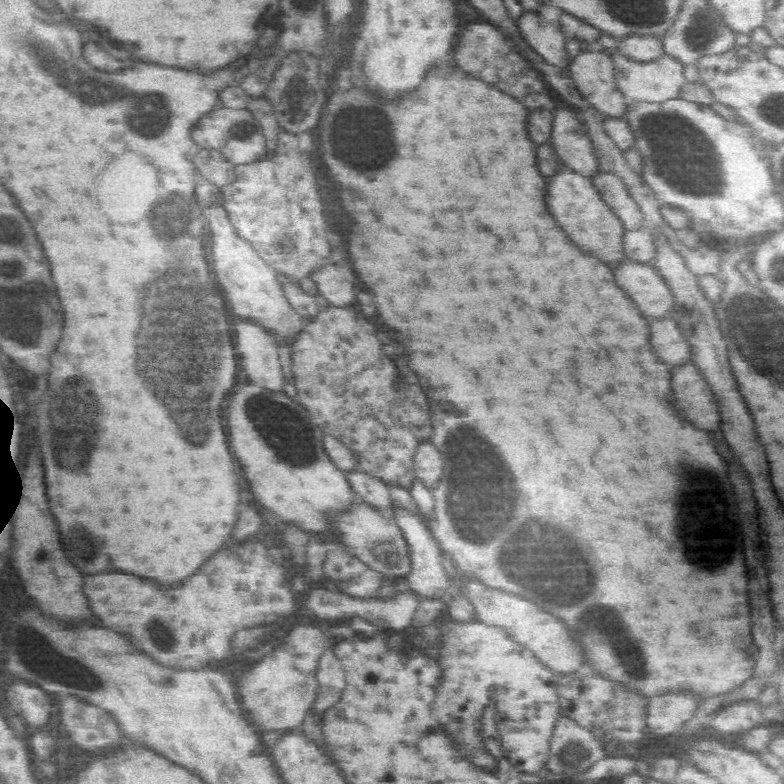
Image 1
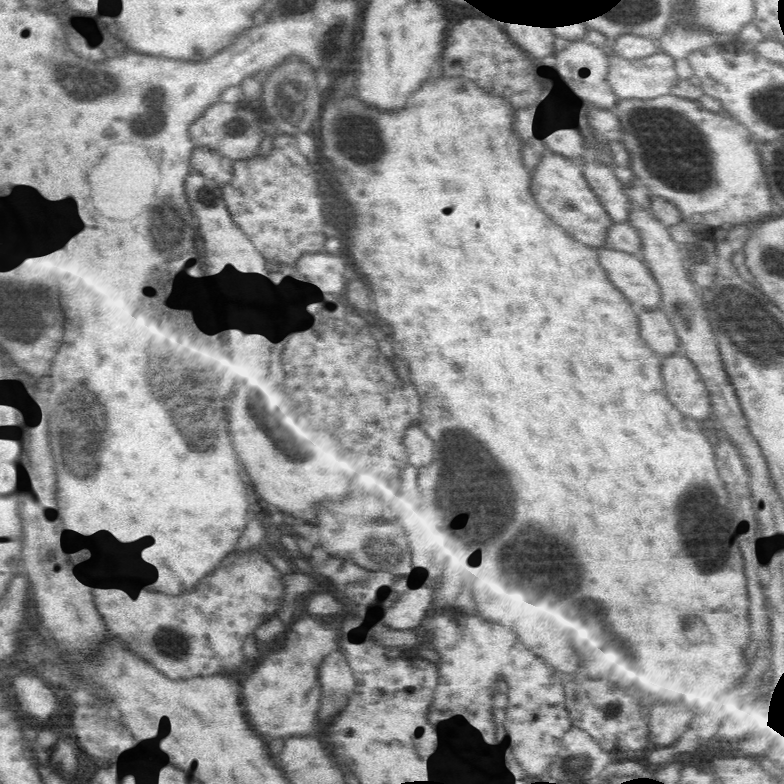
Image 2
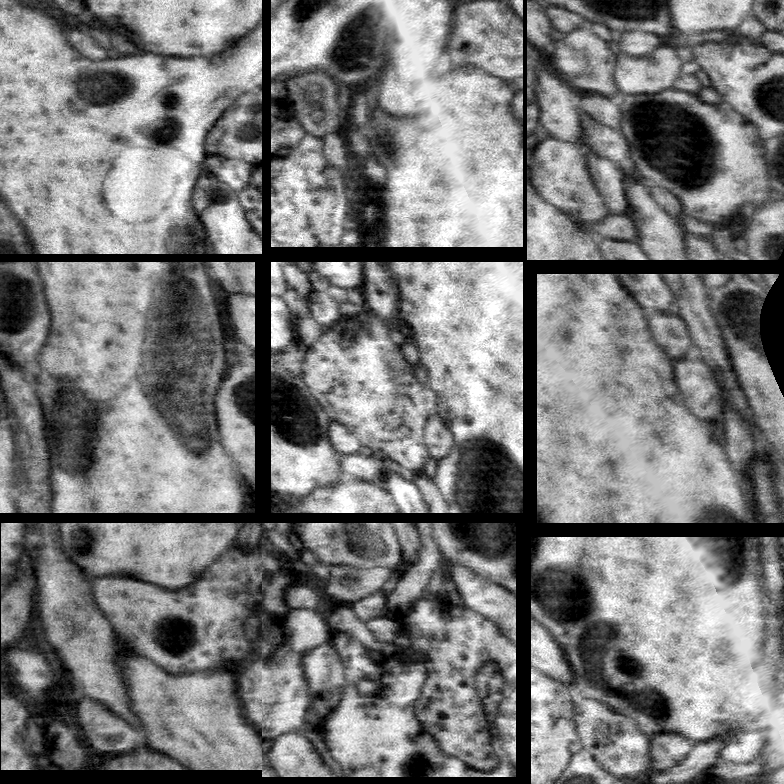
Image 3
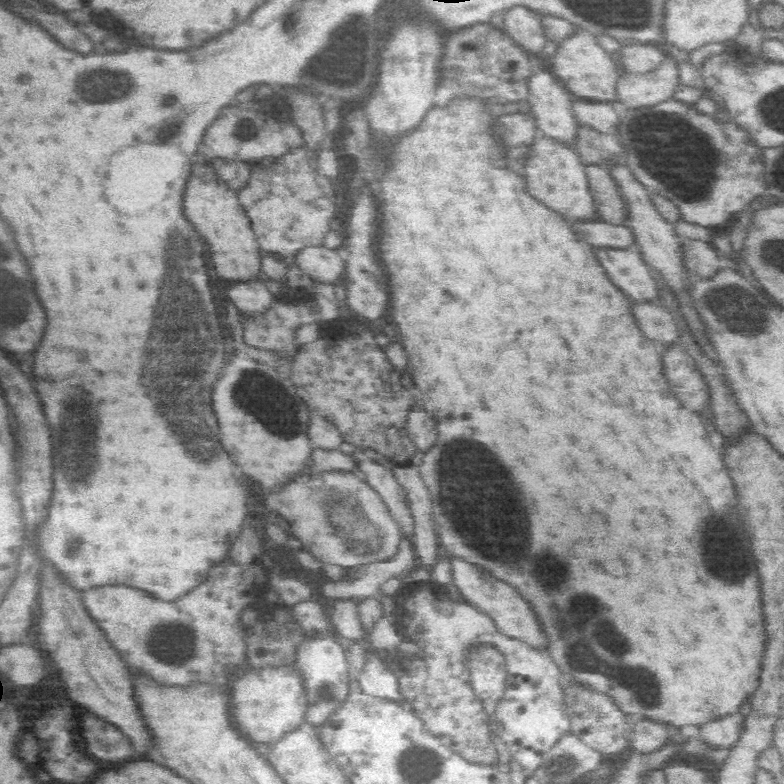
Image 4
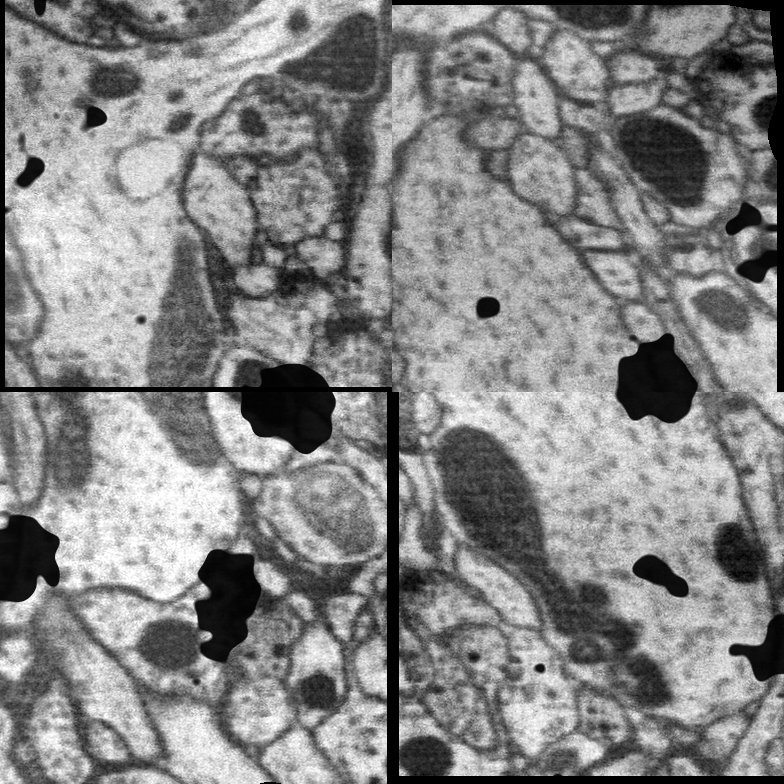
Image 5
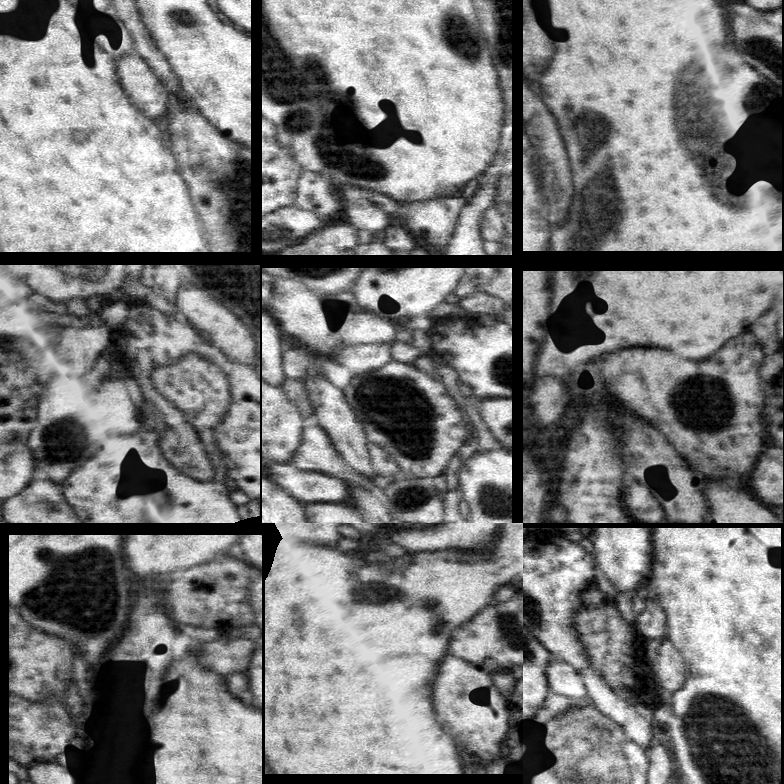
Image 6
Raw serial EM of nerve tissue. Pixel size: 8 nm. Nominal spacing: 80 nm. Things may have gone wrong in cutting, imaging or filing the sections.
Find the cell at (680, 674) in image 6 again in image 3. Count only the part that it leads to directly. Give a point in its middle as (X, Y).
(440, 444)

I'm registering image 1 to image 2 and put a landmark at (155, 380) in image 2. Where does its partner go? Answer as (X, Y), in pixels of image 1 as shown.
(148, 376)

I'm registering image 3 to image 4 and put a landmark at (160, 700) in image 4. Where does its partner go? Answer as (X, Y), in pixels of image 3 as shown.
(166, 694)

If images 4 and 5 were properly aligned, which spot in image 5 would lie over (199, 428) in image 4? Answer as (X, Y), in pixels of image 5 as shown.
(193, 428)

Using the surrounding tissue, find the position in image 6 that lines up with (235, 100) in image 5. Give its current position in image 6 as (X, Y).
(491, 609)

